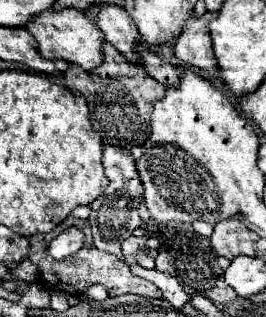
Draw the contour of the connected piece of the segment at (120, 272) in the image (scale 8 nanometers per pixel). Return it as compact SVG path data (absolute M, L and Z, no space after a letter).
M79 225L79 229L83 231L83 235L87 235L87 241L83 245L81 251L73 253L71 257L63 259L63 261L55 261L47 251L45 251L45 245L55 239L57 235L33 235L29 239L29 261L33 261L37 267L39 267L39 279L49 287L49 289L57 289L57 291L65 291L69 295L81 295L83 291L87 291L91 285L95 283L101 283L103 287L107 287L107 293L109 295L125 295L125 293L135 293L135 295L149 295L149 297L161 297L161 291L153 287L153 283L149 281L143 281L141 277L133 275L129 271L129 267L119 261L115 255L111 253L105 253L105 251L99 251L95 249L93 245L93 239L91 239L91 229L89 225Z

